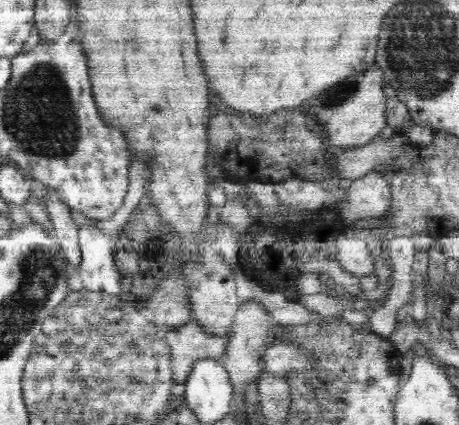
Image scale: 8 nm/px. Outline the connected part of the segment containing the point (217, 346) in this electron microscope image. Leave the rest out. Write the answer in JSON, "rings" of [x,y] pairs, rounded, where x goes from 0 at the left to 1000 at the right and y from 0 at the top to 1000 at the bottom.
{"rings":[[[423,755],[355,784],[353,793],[373,826],[377,904],[405,896],[414,866],[429,845],[462,840],[484,847],[503,788],[505,781],[486,791],[458,788]]]}

